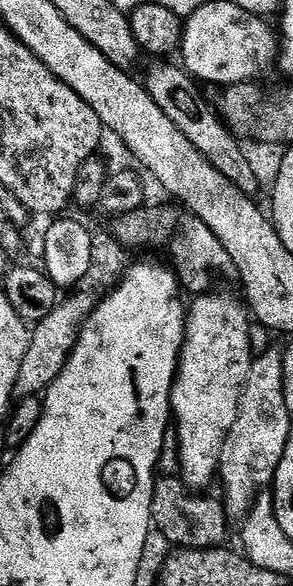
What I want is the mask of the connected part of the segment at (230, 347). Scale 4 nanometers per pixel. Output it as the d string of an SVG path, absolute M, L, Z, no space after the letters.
M200 294L186 312L183 348L179 351L179 365L175 368L175 381L171 385L173 431L179 434L179 463L183 466L181 479L188 488L207 487L211 478L216 478L219 454L222 453L226 435L237 420L239 403L253 360L251 327L247 324L248 308L240 300L239 304L235 299L213 294Z

